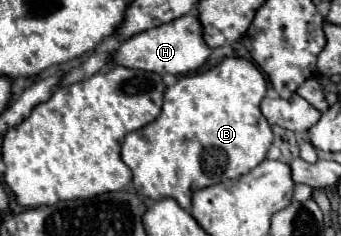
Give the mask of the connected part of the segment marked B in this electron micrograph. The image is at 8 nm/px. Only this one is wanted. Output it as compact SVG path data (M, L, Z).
M227 57L225 61L207 71L185 75L175 85L167 87L161 115L139 131L129 133L123 141L121 159L133 171L135 189L153 201L171 197L179 203L179 207L189 211L191 193L195 189L209 187L225 179L241 177L253 167L257 167L265 159L267 149L273 141L271 127L259 111L259 103L265 97L265 91L267 81L263 73L251 61L241 57Z

